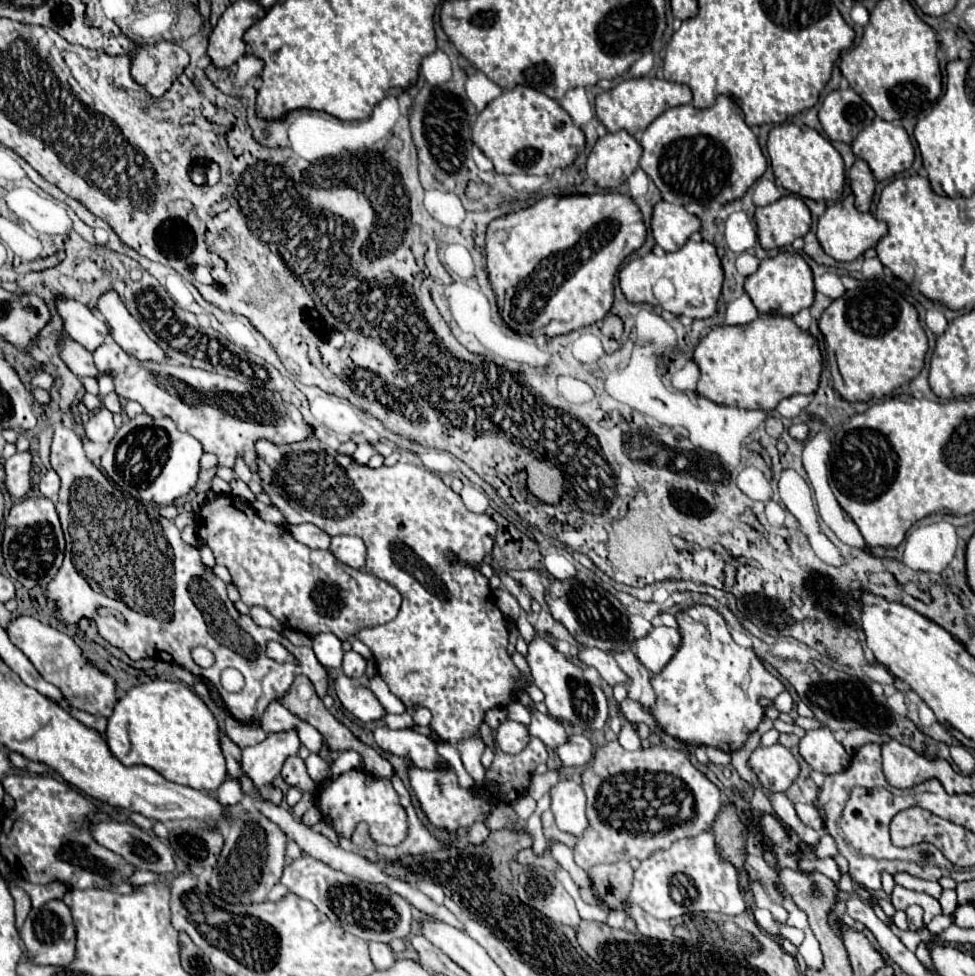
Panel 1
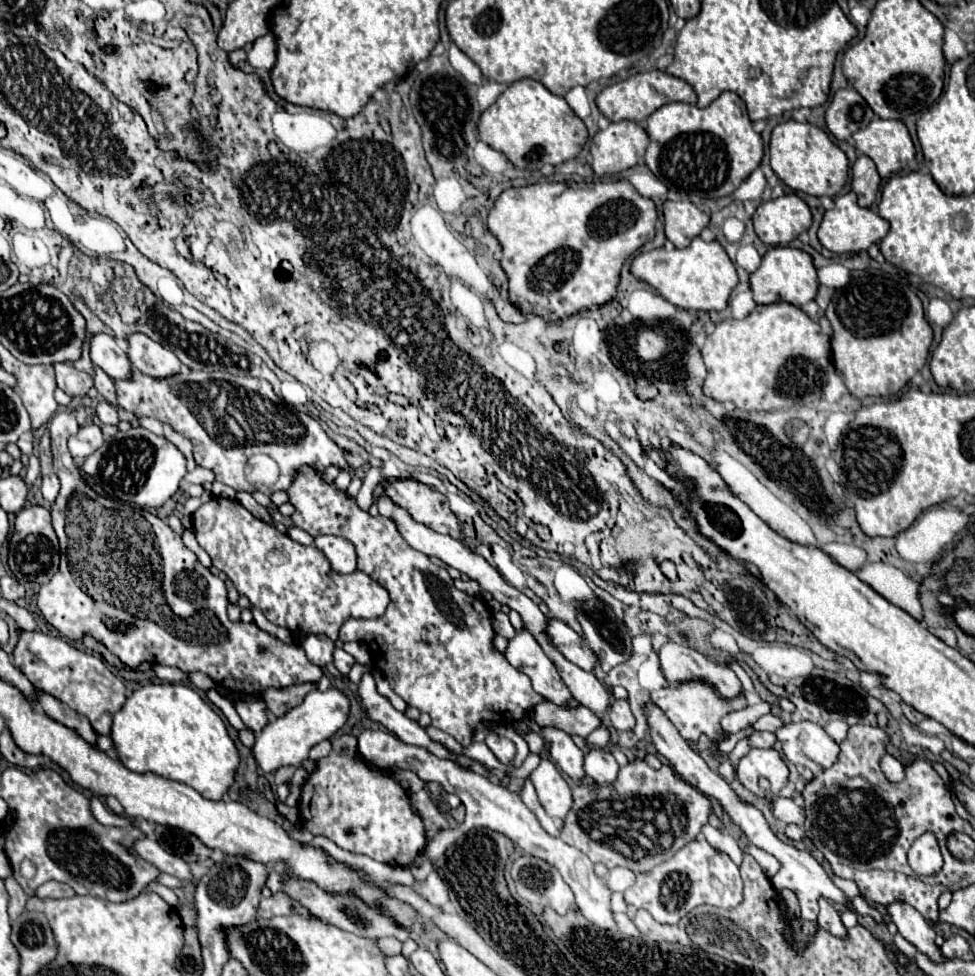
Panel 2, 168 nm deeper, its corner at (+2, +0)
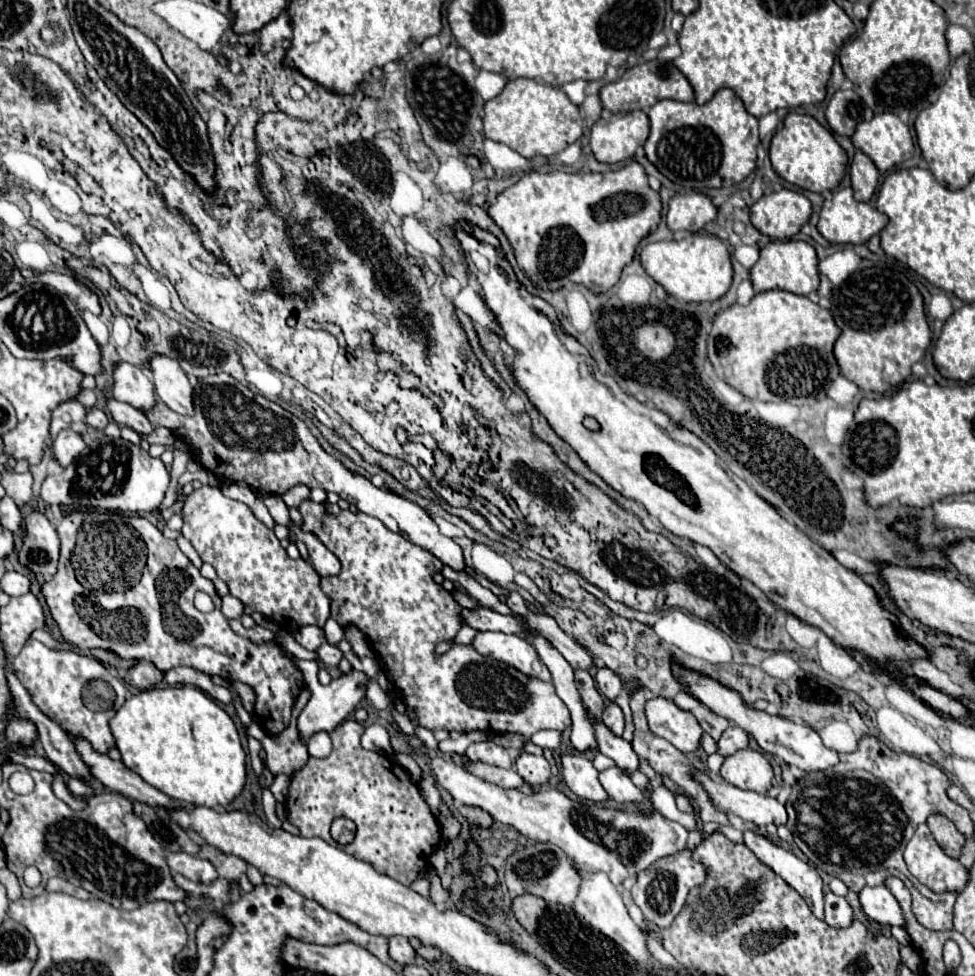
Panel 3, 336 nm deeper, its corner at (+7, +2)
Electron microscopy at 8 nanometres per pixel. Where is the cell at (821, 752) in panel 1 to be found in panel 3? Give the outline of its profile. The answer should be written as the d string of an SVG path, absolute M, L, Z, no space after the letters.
M674 663L672 667L674 667L674 675L690 689L690 693L700 703L704 703L710 711L726 717L732 725L742 727L748 735L752 735L758 741L758 745L764 751L768 751L768 753L784 759L788 765L800 767L804 771L822 771L822 769L828 769L828 767L838 765L838 753L832 751L832 749L828 749L828 747L824 747L824 743L820 741L820 735L816 731L812 731L810 727L798 725L794 721L788 721L788 719L782 719L782 717L776 717L776 715L768 715L764 711L754 711L754 709L750 709L742 701L740 693L736 693L736 691L720 685L718 681L714 681L710 677L704 677L704 675L696 673L696 671L688 671L688 669L684 669L678 663Z

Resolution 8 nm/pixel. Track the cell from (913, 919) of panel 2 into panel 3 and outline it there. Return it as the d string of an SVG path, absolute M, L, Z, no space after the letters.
M864 887L858 893L860 905L864 909L864 913L868 915L868 919L878 921L882 925L898 925L904 927L904 913L898 905L898 901L894 899L894 895L884 887Z

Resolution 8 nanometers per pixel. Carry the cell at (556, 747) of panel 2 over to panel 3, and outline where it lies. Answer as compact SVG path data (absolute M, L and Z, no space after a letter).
M562 755L562 775L564 775L564 783L580 799L594 801L594 803L608 801L608 793L598 781L598 771L582 755Z

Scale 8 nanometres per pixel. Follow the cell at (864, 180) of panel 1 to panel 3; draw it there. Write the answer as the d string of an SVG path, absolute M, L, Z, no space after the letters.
M860 149L856 151L856 155L852 159L850 177L852 177L852 189L854 189L856 201L870 201L878 187L880 173L878 173L876 165L872 163L872 159L866 153L862 153Z

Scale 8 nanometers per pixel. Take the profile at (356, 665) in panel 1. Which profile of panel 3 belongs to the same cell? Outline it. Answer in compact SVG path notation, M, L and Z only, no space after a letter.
M330 643L320 645L320 649L318 649L316 653L318 653L320 661L322 661L326 667L336 667L336 665L340 663L340 659L342 659L340 649L338 649L336 645L330 645Z

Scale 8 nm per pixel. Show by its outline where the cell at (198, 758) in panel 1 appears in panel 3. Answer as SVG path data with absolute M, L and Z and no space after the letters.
M176 685L162 689L154 687L130 697L122 705L122 709L110 719L110 729L122 755L122 763L134 773L138 773L148 785L186 805L226 807L242 793L246 785L246 753L240 745L240 735L234 721L212 697L192 685Z

